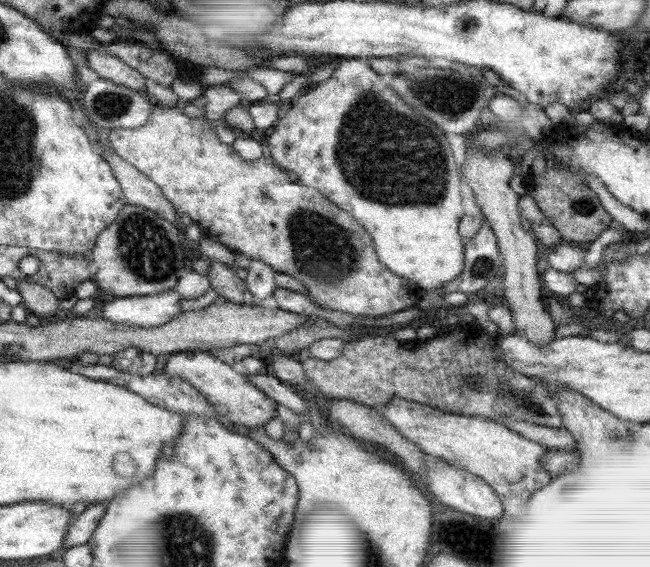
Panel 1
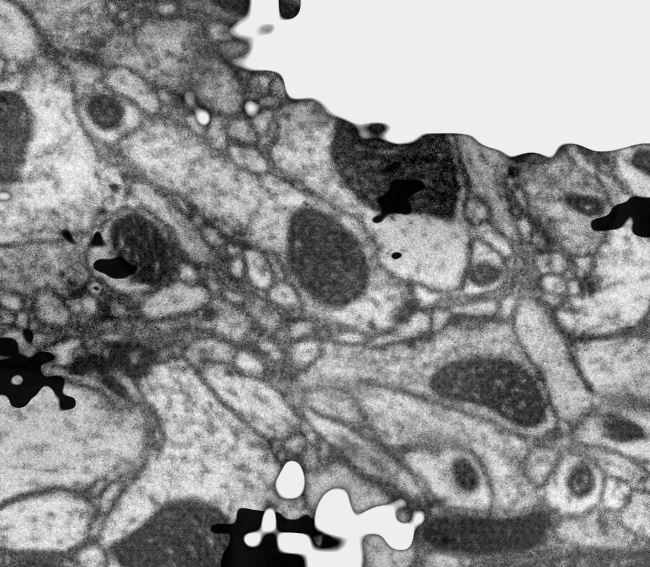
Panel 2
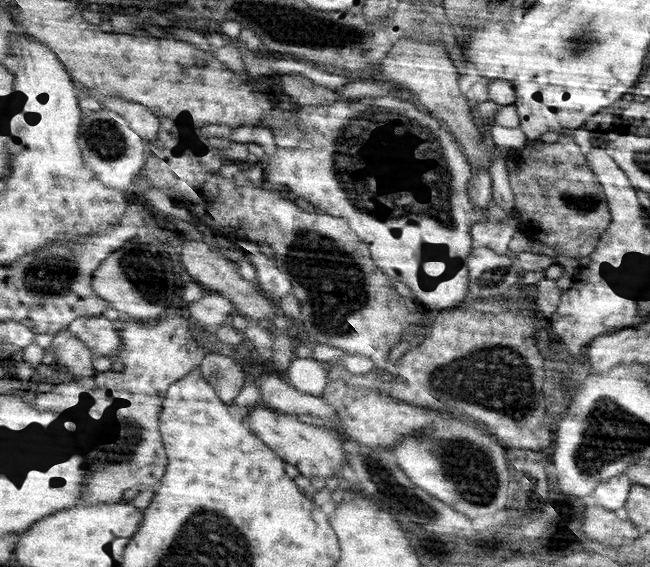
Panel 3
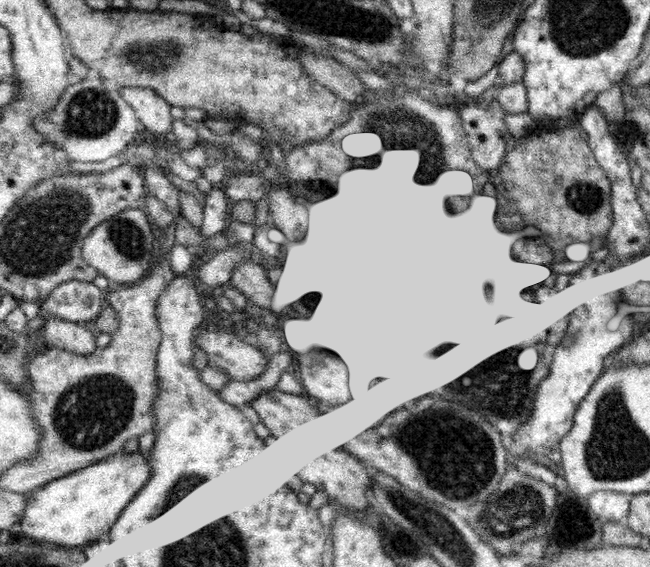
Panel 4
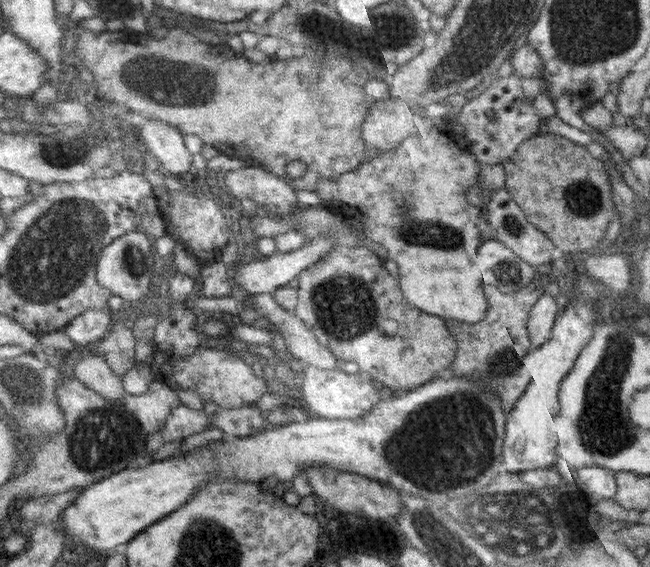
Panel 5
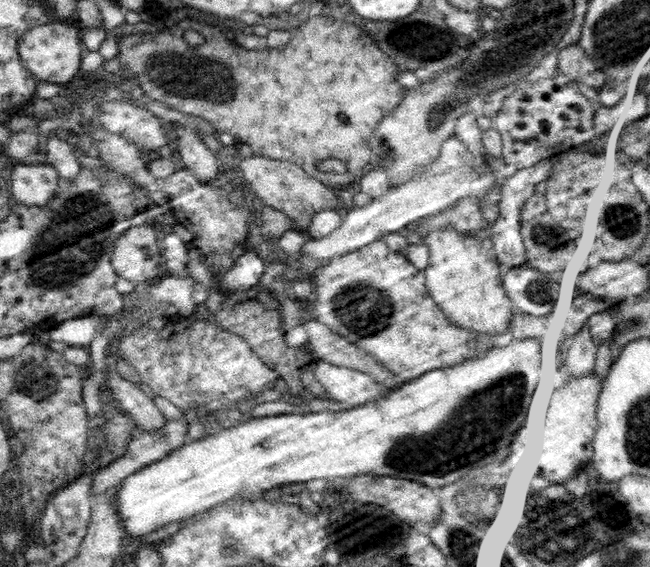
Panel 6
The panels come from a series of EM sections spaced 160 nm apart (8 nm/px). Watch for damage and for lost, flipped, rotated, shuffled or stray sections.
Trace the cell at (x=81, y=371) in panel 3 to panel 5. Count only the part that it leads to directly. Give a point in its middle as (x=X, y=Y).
(x=95, y=371)

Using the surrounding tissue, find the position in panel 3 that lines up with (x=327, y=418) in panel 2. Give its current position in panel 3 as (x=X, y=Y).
(x=340, y=436)

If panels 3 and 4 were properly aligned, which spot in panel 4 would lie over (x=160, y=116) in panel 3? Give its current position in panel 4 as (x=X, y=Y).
(x=163, y=93)

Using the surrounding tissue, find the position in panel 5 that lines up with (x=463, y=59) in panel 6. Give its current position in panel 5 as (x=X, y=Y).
(x=442, y=50)

